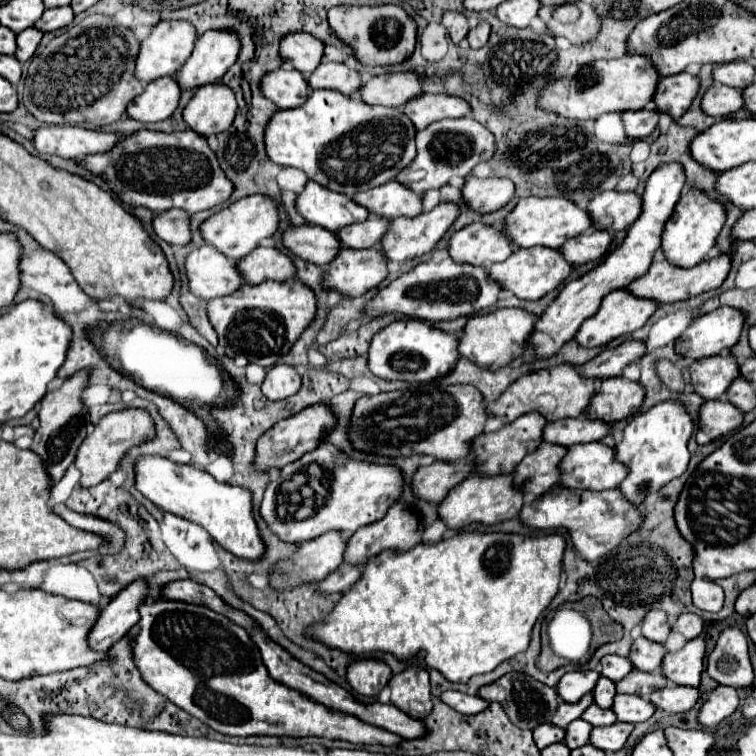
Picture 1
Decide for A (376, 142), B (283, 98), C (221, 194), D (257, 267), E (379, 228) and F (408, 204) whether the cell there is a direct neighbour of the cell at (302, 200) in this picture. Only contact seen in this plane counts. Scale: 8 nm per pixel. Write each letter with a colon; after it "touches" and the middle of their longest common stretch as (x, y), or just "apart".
A: touches (329, 189)
B: apart
C: apart
D: apart
E: touches (353, 223)
F: touches (359, 205)

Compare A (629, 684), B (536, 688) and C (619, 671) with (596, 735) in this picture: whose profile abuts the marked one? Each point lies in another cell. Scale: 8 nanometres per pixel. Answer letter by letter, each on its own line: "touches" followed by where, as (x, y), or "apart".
A: apart
B: apart
C: apart

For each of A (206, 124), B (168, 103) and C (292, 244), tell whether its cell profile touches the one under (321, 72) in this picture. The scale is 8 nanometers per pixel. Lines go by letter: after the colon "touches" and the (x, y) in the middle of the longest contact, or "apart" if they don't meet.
A: apart
B: apart
C: apart

